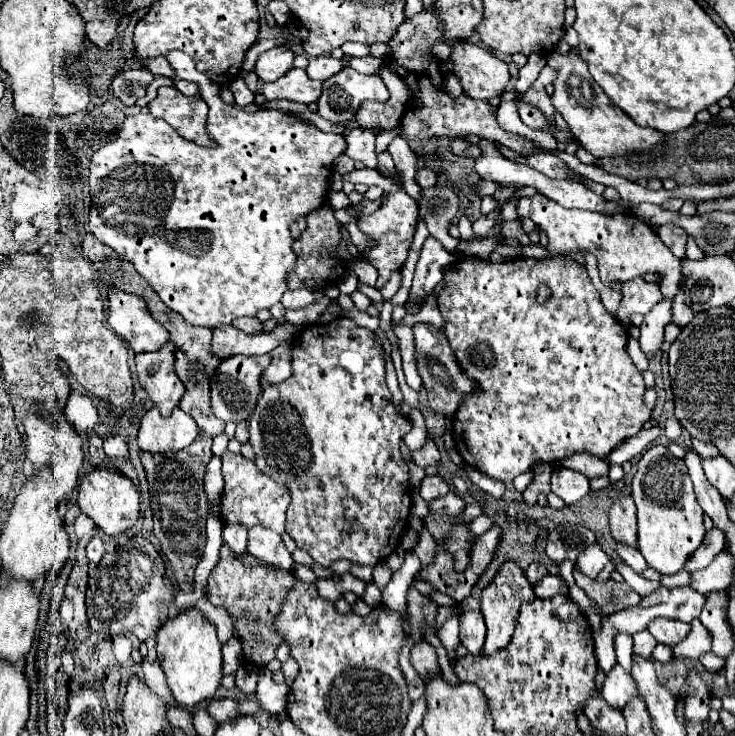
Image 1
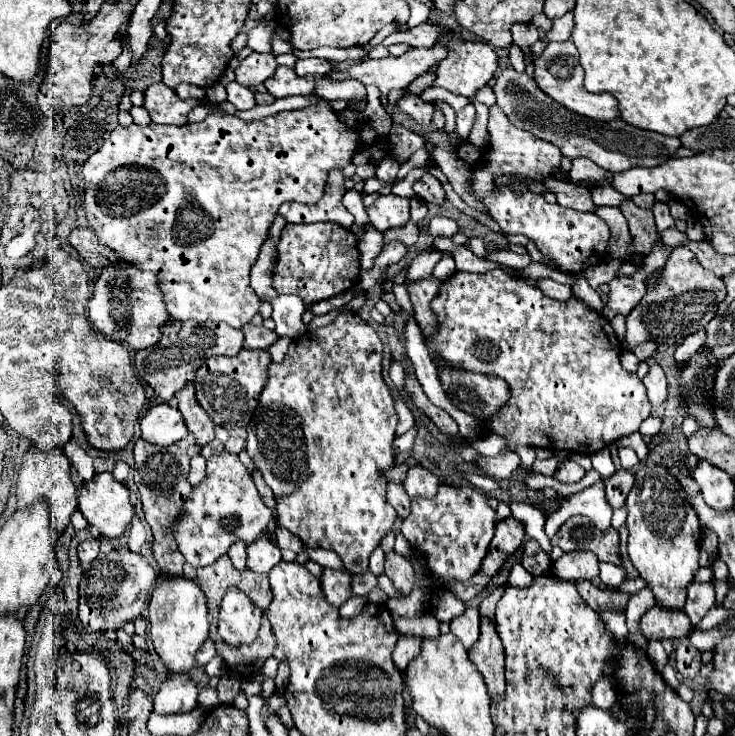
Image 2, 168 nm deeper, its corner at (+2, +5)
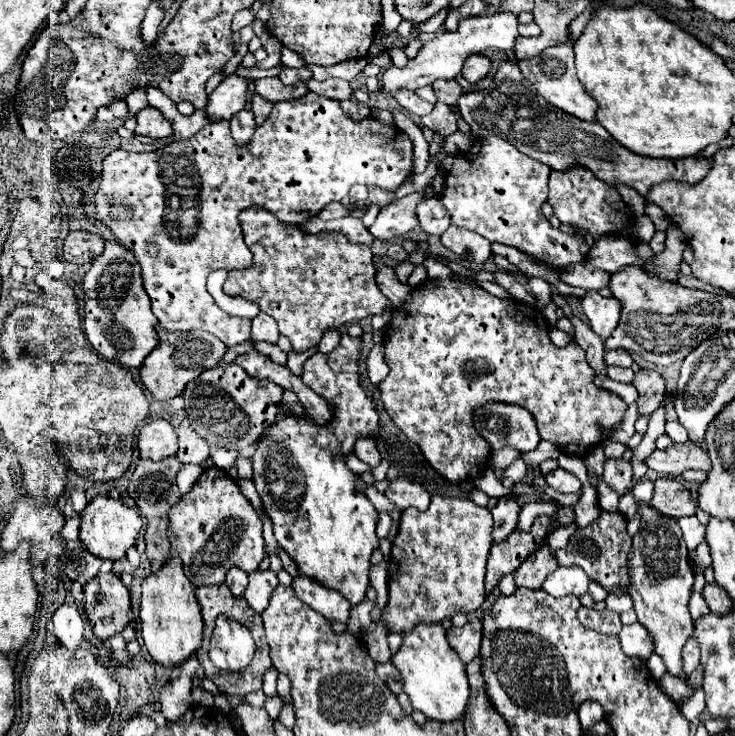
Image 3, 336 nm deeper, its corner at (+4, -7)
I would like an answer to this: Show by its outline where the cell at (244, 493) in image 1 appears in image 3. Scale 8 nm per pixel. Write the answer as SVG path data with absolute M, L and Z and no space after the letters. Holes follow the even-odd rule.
M217 466L205 468L191 492L183 494L181 502L169 510L167 536L193 586L221 584L231 566L251 572L259 568L265 556L261 518L241 494L237 482Z

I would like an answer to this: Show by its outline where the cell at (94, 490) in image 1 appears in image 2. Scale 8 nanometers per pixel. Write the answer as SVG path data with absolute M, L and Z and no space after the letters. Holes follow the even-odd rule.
M107 472L93 476L91 482L83 484L79 488L79 510L85 516L85 520L89 522L89 526L93 526L95 532L99 532L105 538L119 538L119 536L123 536L127 526L131 524L133 514L135 514L127 486L117 482L113 478L113 474L107 474Z

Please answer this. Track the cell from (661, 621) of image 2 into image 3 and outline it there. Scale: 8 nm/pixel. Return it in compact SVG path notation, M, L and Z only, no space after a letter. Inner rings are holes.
M639 622L623 626L617 638L627 656L637 656L647 660L653 654L653 640L649 640L649 632L645 632L645 628L641 628Z

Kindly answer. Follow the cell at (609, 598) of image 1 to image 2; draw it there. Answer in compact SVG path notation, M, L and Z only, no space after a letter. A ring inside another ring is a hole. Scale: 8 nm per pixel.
M579 580L577 582L577 590L581 594L581 598L595 610L595 612L605 612L605 610L611 610L611 596L609 596L609 590L607 588L597 588L593 586L589 580Z

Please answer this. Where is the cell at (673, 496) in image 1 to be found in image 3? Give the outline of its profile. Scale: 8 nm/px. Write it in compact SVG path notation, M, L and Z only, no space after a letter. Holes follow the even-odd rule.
M627 492L619 500L619 512L625 518L635 518L641 512L641 528L633 540L633 548L629 554L629 568L631 568L631 596L635 600L635 612L639 622L651 632L655 640L655 652L663 658L667 672L671 676L683 678L681 668L681 648L693 632L693 620L689 616L689 596L693 590L695 574L689 564L687 546L681 546L681 528L677 518L659 514L649 502L635 502L633 492Z

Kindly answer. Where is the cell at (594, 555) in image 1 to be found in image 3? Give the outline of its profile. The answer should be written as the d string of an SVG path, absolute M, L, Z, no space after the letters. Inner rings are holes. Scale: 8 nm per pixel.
M559 566L553 574L547 576L547 580L543 582L541 588L555 598L561 598L567 594L583 596L589 588L589 576L585 576L583 568Z

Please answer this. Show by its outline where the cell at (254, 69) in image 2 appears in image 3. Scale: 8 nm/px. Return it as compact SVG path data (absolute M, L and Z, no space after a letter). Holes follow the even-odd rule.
M231 74L227 76L217 88L215 92L209 96L209 104L207 104L207 114L213 122L217 120L229 120L229 116L233 116L235 112L245 108L245 98L247 98L247 90L249 90L249 78L243 78L239 74Z

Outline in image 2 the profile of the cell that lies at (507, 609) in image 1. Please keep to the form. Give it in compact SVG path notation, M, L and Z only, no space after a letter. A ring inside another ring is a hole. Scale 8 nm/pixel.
M493 622L481 624L481 636L475 646L469 650L471 662L479 668L485 678L489 696L499 698L505 692L505 676L503 676L503 646L495 632Z

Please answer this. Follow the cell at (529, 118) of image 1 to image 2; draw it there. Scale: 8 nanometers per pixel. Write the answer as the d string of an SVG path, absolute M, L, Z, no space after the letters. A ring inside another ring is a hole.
M515 68L501 70L493 86L493 92L497 98L495 104L505 112L511 124L531 132L533 136L545 142L551 142L553 146L561 150L565 158L569 160L587 158L611 174L625 172L635 166L659 166L661 160L669 160L681 148L679 138L659 136L655 132L643 132L635 126L629 126L623 120L601 122L601 120L593 120L577 112L571 112L565 106L557 104L553 98L549 98L537 86L533 76L529 76L527 72L517 72Z

